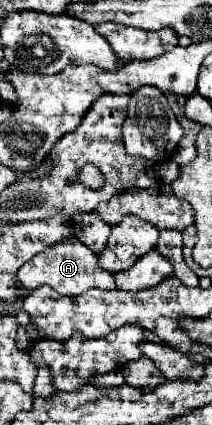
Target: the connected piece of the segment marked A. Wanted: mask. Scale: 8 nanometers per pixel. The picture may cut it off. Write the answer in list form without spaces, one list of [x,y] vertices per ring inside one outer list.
[[[67,237],[51,247],[45,247],[39,255],[23,263],[17,271],[17,279],[27,291],[33,291],[41,285],[49,285],[57,289],[59,295],[81,295],[89,287],[99,287],[99,289],[115,289],[115,281],[111,279],[111,273],[103,271],[97,265],[97,255],[85,247],[79,239]]]

